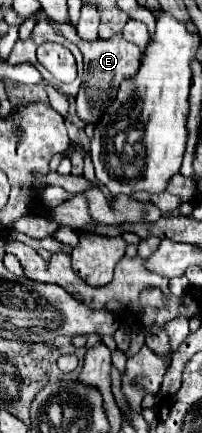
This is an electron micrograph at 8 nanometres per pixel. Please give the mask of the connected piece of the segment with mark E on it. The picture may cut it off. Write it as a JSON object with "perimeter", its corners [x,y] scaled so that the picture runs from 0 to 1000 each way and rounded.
{"perimeter":[[[248,48],[277,72],[297,72],[337,95],[376,99],[386,113],[406,118],[416,132],[416,178],[406,178],[406,196],[396,210],[376,219],[376,266],[416,279],[416,284],[485,284],[495,270],[525,261],[525,252],[545,247],[545,238],[574,224],[574,210],[594,201],[594,192],[614,182],[644,182],[683,169],[693,159],[693,141],[703,141],[703,122],[683,109],[663,109],[653,99],[624,99],[624,90],[604,90],[604,81],[564,81],[525,95],[485,90],[485,95],[416,95],[386,85],[386,76],[347,62],[347,58],[287,58],[267,48]]]}

